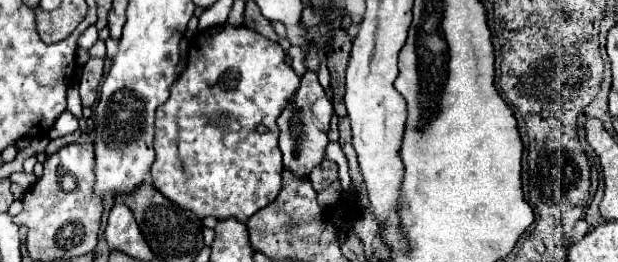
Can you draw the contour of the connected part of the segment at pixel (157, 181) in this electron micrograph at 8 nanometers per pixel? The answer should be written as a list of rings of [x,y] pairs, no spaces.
[[[215,26],[215,28],[209,28],[209,30],[199,30],[189,42],[187,68],[177,78],[177,82],[173,82],[173,86],[169,90],[169,100],[165,104],[161,104],[157,114],[155,114],[155,144],[153,144],[155,146],[155,162],[151,166],[153,186],[161,194],[165,194],[171,202],[181,206],[183,210],[189,210],[189,212],[197,214],[199,218],[215,216],[217,220],[225,220],[229,216],[235,216],[239,222],[247,222],[257,210],[261,210],[269,202],[273,202],[273,198],[277,198],[277,194],[281,190],[283,162],[281,162],[281,150],[277,146],[277,138],[279,138],[277,118],[281,116],[283,108],[291,102],[297,88],[299,88],[299,76],[285,64],[285,52],[277,42],[267,40],[265,36],[261,36],[259,32],[255,32],[247,26],[239,26],[239,28],[235,28],[235,26]]]

